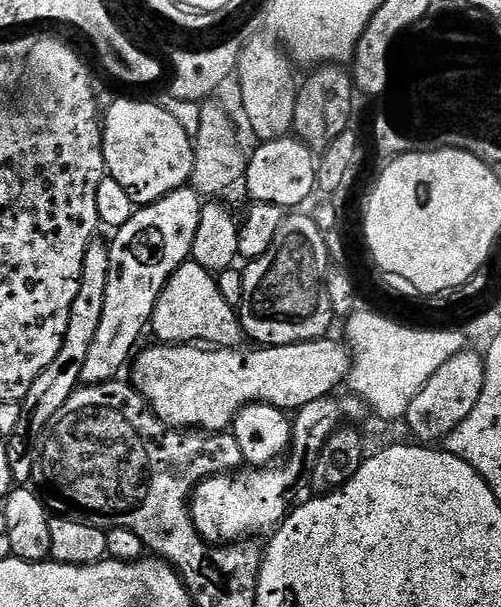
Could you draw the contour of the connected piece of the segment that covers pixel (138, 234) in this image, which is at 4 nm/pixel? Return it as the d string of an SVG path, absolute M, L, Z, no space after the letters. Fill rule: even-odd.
M174 190L153 204L138 207L129 224L114 231L115 239L109 242L111 255L109 281L105 284L105 308L101 312L101 324L93 335L85 368L81 368L79 381L82 385L96 386L118 379L119 369L132 361L140 345L139 337L148 333L155 305L165 284L173 272L191 258L204 205L198 190Z

